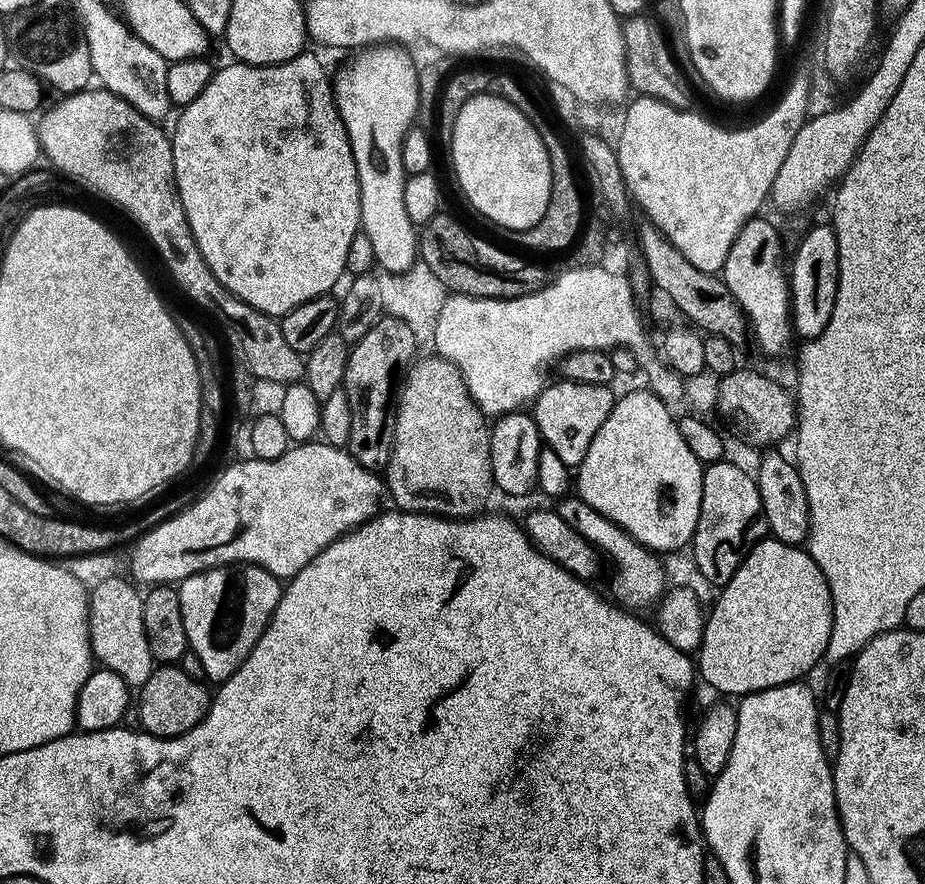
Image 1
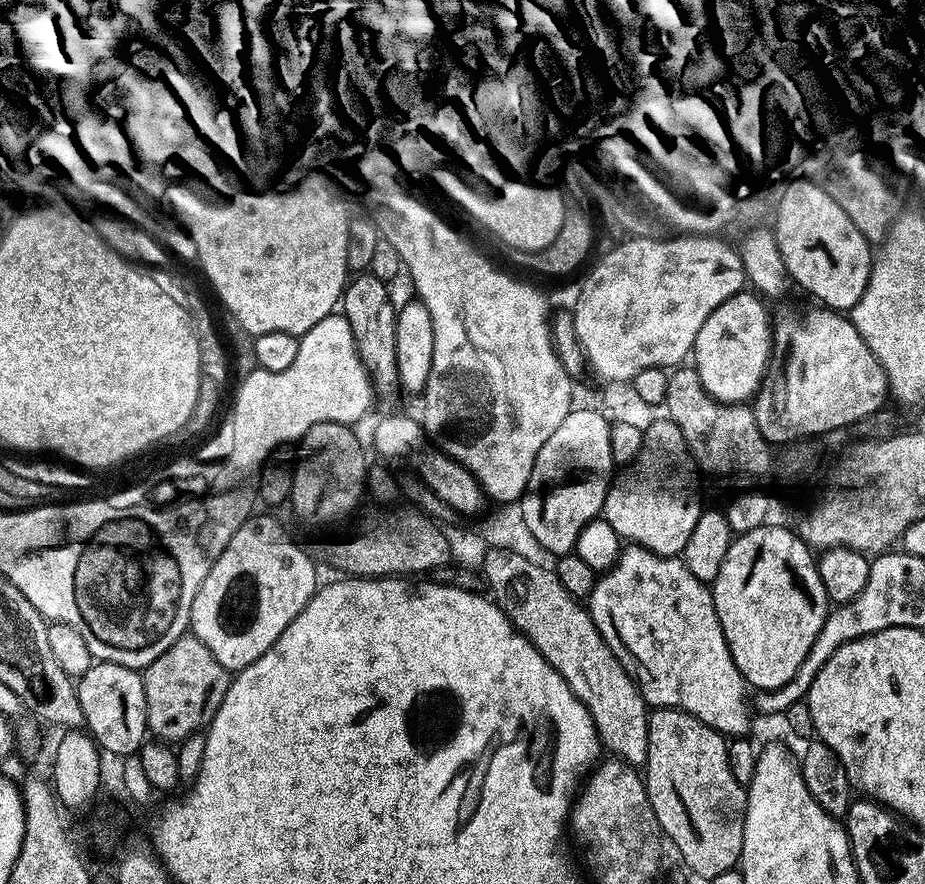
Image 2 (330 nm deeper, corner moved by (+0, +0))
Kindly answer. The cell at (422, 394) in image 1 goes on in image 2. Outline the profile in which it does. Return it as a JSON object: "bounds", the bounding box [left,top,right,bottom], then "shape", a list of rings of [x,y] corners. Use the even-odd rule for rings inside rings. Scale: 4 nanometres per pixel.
{"bounds":[482,549,649,765],"shape":[[[487,549],[482,573],[491,599],[508,615],[510,623],[540,651],[542,658],[546,658],[546,662],[550,662],[550,666],[554,666],[554,670],[562,674],[566,686],[570,686],[570,690],[580,699],[582,706],[586,706],[596,723],[596,733],[600,736],[601,745],[607,751],[609,748],[613,757],[625,760],[630,765],[647,764],[649,705],[645,704],[640,688],[630,678],[622,662],[614,658],[614,650],[606,646],[606,638],[598,634],[598,626],[594,626],[587,607],[574,599],[566,590],[566,586],[562,586],[562,582],[558,582],[555,571],[534,566],[533,562],[528,562],[512,550]]]}

